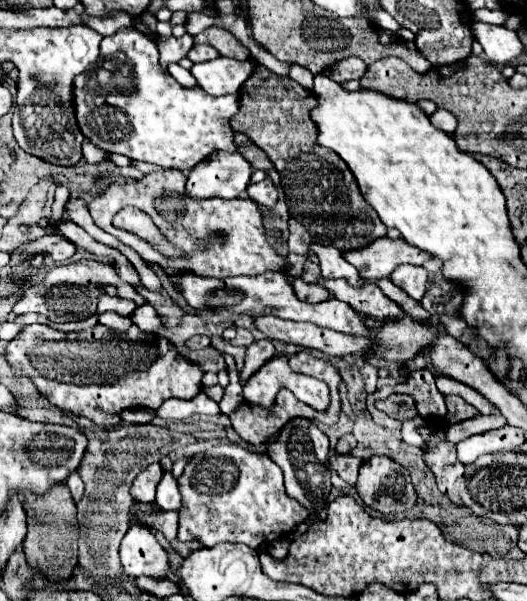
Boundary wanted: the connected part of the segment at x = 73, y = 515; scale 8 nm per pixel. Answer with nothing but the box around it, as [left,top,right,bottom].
[23,483,79,579]

